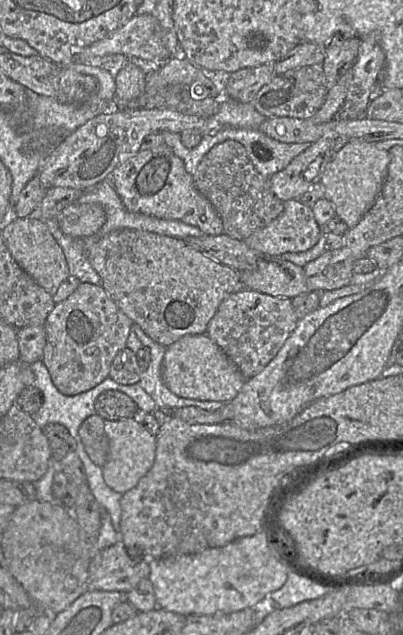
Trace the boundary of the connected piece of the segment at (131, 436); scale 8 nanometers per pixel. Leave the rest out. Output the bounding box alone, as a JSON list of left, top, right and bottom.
[102,417,156,494]

